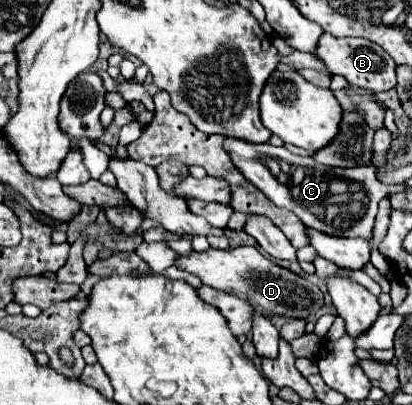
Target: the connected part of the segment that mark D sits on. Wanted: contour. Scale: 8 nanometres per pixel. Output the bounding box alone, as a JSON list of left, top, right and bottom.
[174,246,324,318]

